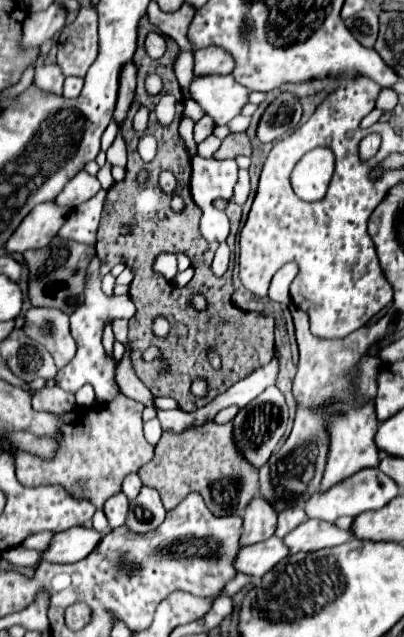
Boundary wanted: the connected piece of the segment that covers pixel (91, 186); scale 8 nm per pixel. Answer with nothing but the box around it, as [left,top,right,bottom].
[56,170,100,208]

